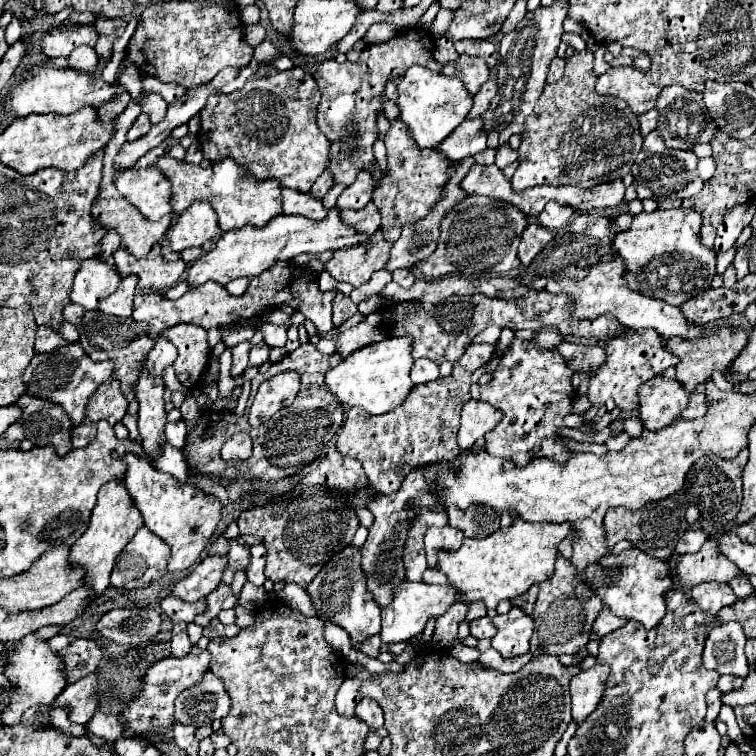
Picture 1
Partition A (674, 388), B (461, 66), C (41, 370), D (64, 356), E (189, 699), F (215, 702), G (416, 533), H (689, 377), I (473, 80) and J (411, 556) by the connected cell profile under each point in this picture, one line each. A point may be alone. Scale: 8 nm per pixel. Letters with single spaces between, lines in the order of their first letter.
A
B I
C D
E F
G J
H

